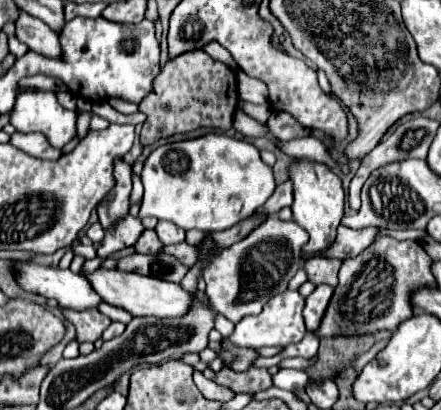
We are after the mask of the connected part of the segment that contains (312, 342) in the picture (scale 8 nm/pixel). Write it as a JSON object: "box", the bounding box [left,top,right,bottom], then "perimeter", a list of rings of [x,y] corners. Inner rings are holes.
{"box":[282,332,318,358],"perimeter":[[[306,332],[306,338],[302,338],[302,342],[296,342],[294,346],[286,346],[282,350],[282,358],[288,356],[300,356],[300,358],[314,358],[318,352],[318,338],[312,332]]]}

